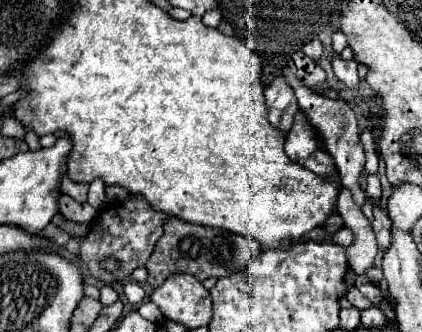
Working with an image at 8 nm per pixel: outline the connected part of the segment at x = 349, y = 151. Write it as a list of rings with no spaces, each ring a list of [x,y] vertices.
[[[284,67],[282,73],[288,77],[290,85],[294,85],[296,89],[296,97],[298,97],[298,103],[300,103],[300,109],[304,113],[308,113],[310,121],[322,131],[324,135],[324,141],[326,141],[326,149],[328,153],[334,157],[334,163],[336,163],[336,169],[342,177],[342,185],[348,187],[352,191],[352,197],[354,197],[354,203],[360,207],[366,199],[366,193],[362,191],[360,187],[360,171],[364,167],[364,149],[362,149],[362,143],[360,143],[360,129],[358,129],[358,119],[356,119],[356,113],[352,111],[352,107],[348,103],[342,103],[342,101],[334,101],[334,99],[328,99],[316,91],[310,91],[308,87],[304,87],[296,77],[294,73]]]

